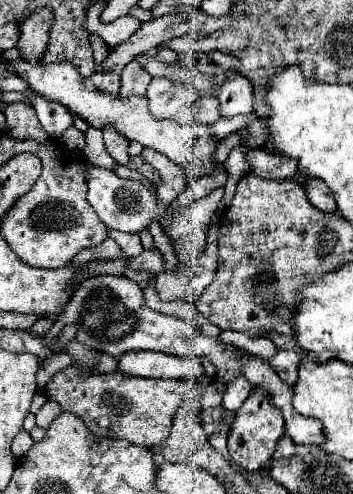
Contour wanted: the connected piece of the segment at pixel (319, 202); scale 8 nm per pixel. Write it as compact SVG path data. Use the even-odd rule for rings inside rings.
M307 179L307 181L303 181L303 189L307 193L307 201L313 207L317 207L321 211L335 211L337 213L335 197L331 195L329 187L323 181L319 181L319 179Z

